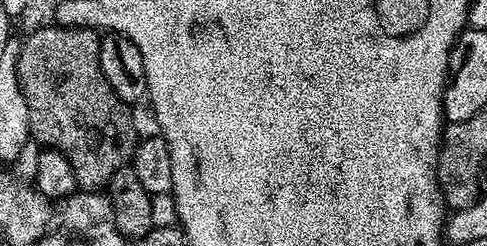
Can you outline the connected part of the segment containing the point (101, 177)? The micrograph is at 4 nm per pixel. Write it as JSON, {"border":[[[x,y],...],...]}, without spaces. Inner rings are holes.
{"border":[[[44,24],[24,35],[17,75],[27,100],[29,136],[42,148],[58,150],[71,160],[78,187],[97,192],[108,187],[119,168],[130,165],[139,141],[130,107],[107,84],[99,64],[101,39],[96,29]]]}

